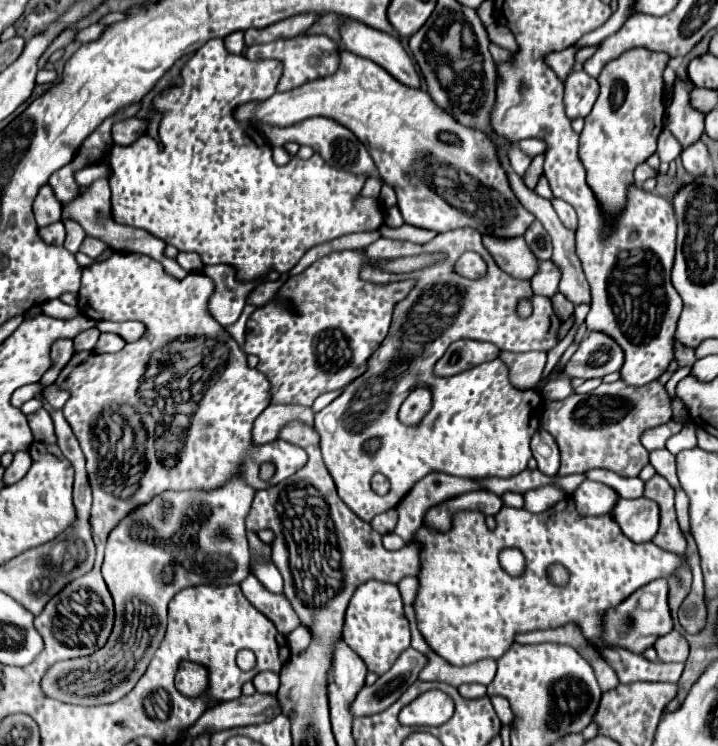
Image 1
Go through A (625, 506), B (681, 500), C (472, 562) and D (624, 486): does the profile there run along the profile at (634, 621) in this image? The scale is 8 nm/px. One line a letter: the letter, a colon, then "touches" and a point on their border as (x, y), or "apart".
A: apart
B: apart
C: touches (625, 599)
D: apart

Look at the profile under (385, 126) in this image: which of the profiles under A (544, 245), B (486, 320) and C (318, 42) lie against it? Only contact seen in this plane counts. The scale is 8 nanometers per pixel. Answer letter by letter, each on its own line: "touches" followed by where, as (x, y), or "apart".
A: touches (528, 227)
B: touches (461, 227)
C: touches (300, 84)

